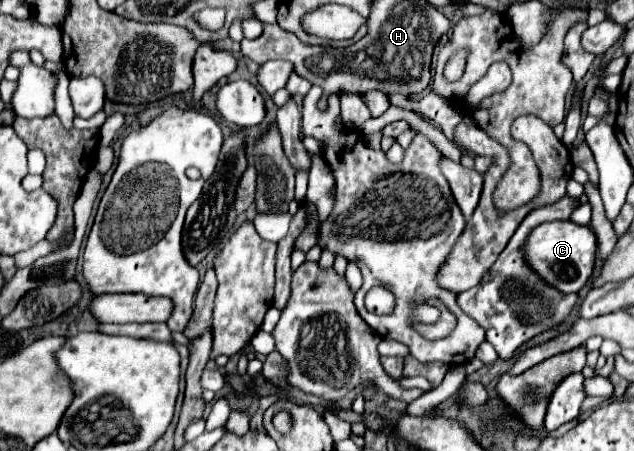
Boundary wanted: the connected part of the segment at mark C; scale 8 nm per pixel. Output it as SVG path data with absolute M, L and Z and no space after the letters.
M572 220L544 222L528 234L528 244L524 246L524 260L528 266L556 290L570 294L578 292L590 278L594 268L596 236L588 226L578 226Z

